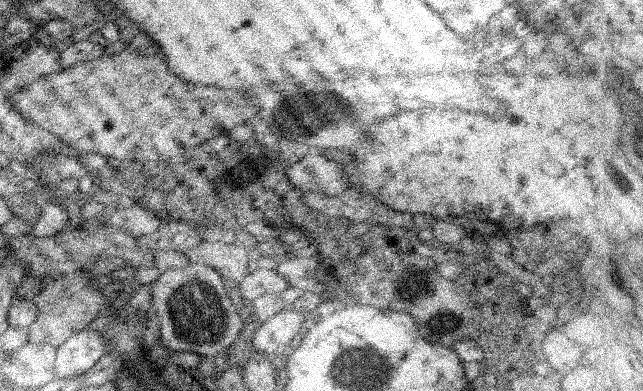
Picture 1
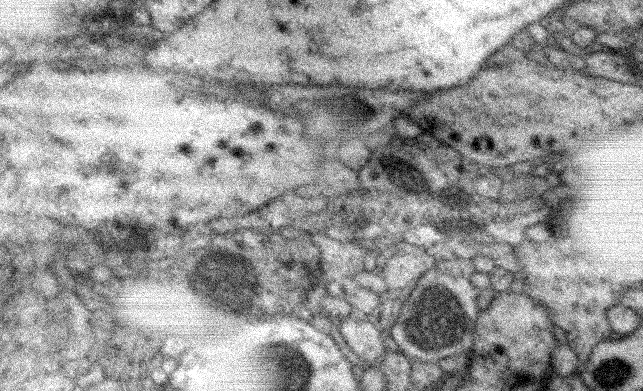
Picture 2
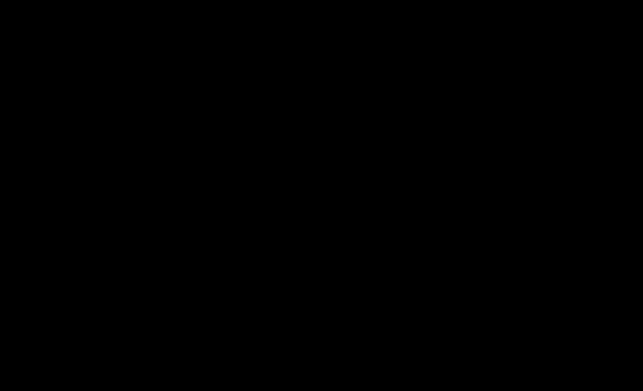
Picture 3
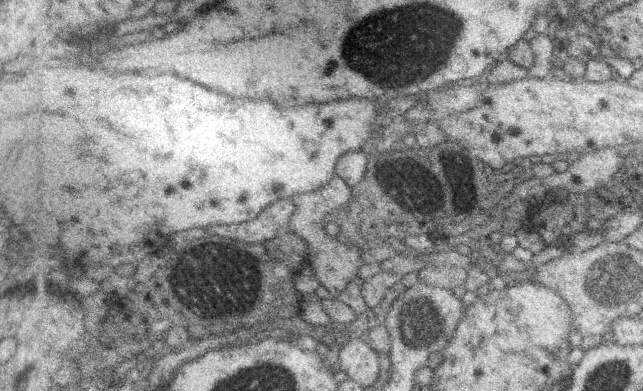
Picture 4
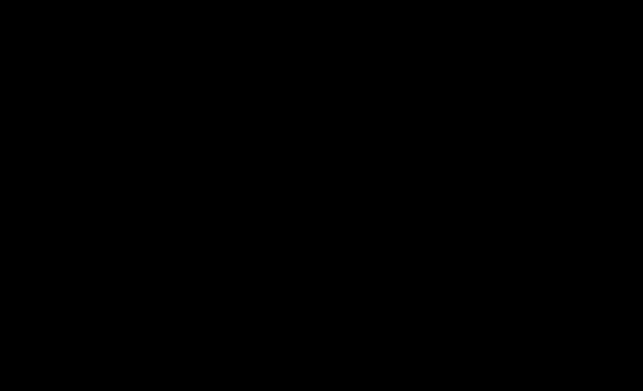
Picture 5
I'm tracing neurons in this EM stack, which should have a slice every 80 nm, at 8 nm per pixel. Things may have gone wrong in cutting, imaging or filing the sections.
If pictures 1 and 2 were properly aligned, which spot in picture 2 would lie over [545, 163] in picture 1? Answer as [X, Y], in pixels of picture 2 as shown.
[97, 163]

